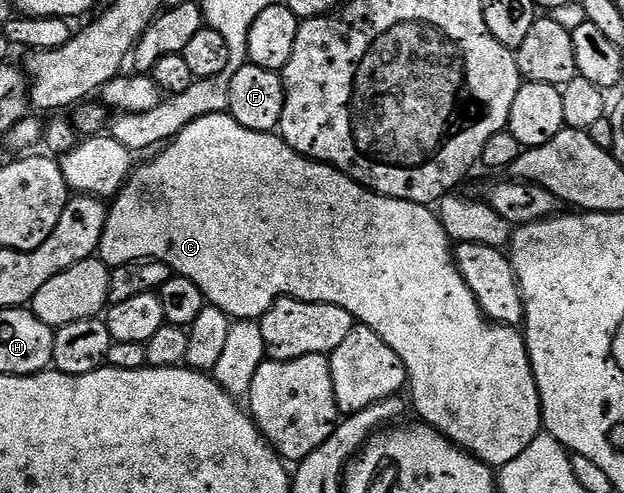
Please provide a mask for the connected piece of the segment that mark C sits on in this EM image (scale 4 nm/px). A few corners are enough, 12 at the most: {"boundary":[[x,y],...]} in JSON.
{"boundary":[[205,115],[98,256],[232,319],[341,307],[492,467],[543,429],[428,206]]}

